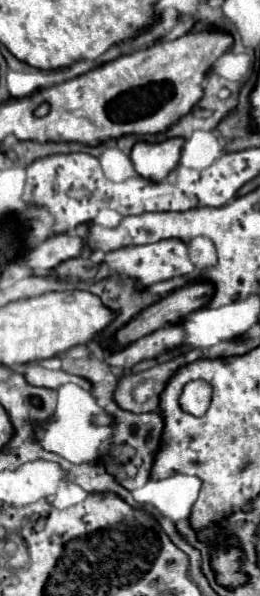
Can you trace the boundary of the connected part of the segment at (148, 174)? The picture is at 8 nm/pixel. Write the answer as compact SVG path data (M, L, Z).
M175 137L163 143L135 143L131 151L131 161L135 171L153 183L161 183L177 167L181 159L181 147L185 139Z

